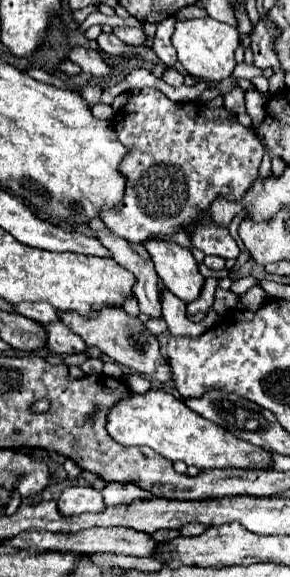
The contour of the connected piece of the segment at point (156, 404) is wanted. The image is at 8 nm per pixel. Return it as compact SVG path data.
M130 390L130 396L118 400L108 412L106 430L124 446L148 446L172 462L182 460L198 470L268 468L270 464L268 450L246 444L246 440L238 440L236 436L230 436L230 432L222 432L222 428L210 424L210 420L204 420L196 412L190 412L182 400L176 400L164 390L148 390L146 394L136 394Z

